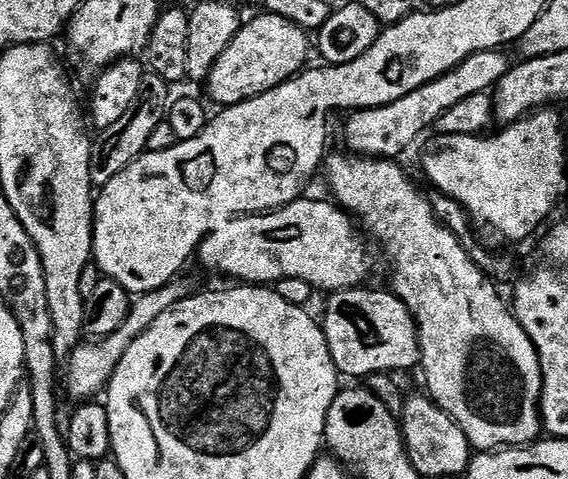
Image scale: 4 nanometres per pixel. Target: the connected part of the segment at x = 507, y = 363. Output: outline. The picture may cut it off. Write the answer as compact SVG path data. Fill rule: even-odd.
M343 154L344 156L327 157L326 163L323 165L323 175L328 175L328 184L332 187L331 199L335 201L339 207L343 208L349 216L355 218L362 225L363 231L369 237L373 236L378 243L384 247L384 256L388 259L388 264L392 267L392 284L391 291L395 292L396 297L404 303L412 311L412 317L416 320L416 329L420 331L420 362L419 367L424 368L424 380L428 383L426 388L427 395L431 396L436 404L442 410L446 410L446 414L450 414L450 418L454 418L454 422L466 434L469 444L472 445L476 452L494 452L501 448L519 448L527 446L542 436L542 421L540 419L540 395L542 394L542 370L540 369L540 359L536 353L536 347L531 338L526 334L526 330L522 330L520 323L516 321L516 317L512 315L509 305L500 297L500 292L487 280L485 269L476 263L473 253L467 252L463 248L461 237L455 236L447 226L434 214L431 199L426 195L423 196L418 189L412 185L412 180L399 168L395 159L381 160L374 156L358 156L355 154Z

